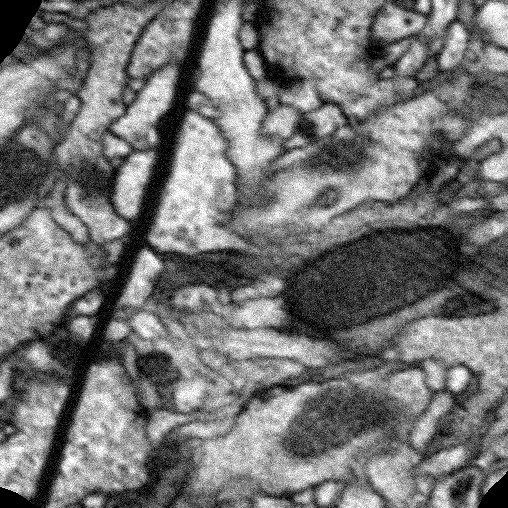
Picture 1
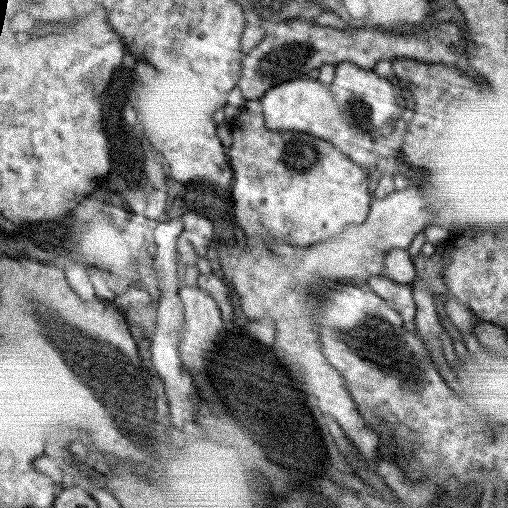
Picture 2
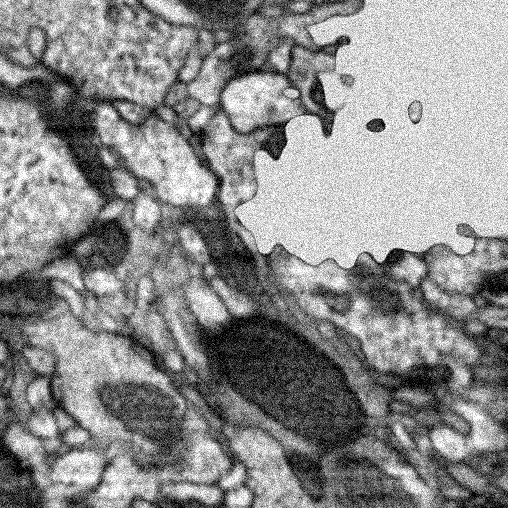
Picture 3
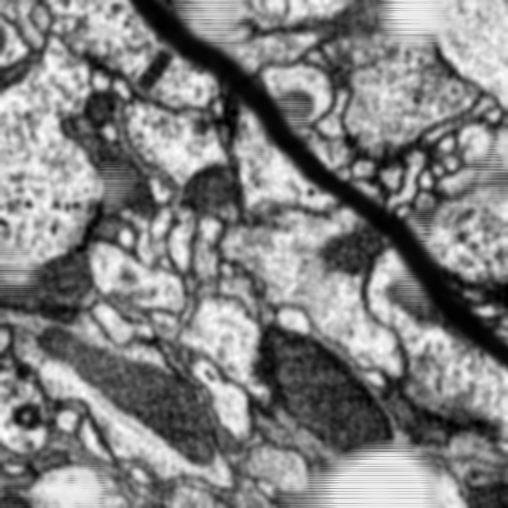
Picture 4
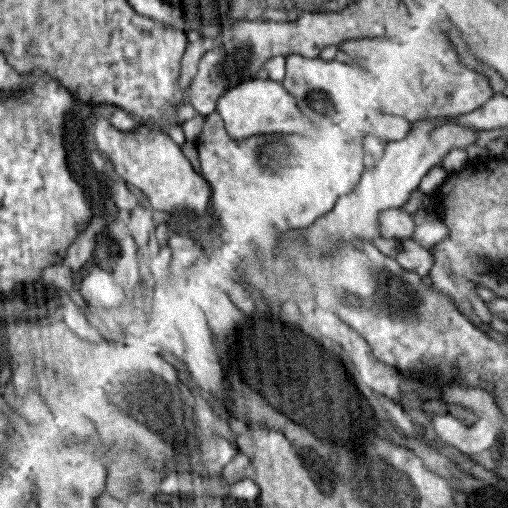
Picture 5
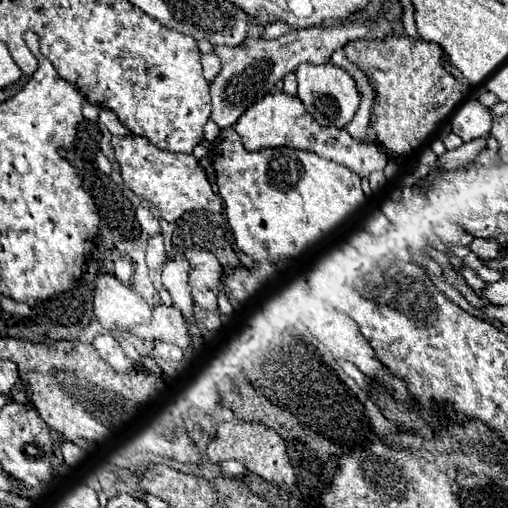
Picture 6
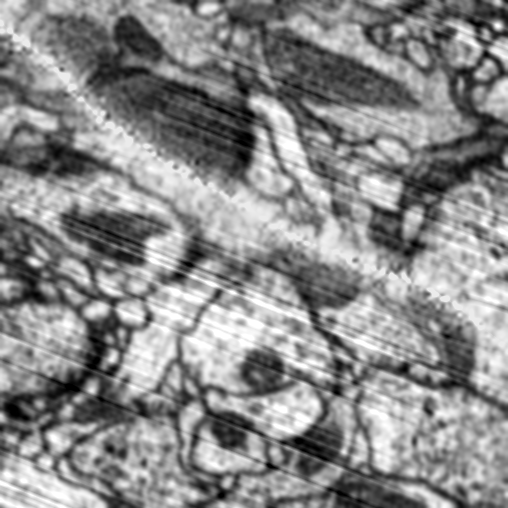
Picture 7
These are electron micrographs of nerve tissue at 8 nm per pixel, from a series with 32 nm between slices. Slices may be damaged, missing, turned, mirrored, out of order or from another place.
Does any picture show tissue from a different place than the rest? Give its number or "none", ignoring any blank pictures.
none

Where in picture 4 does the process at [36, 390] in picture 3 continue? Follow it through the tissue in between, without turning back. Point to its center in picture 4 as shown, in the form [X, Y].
[66, 421]

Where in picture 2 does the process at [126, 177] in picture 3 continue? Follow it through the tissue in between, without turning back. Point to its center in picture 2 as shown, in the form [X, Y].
[152, 168]

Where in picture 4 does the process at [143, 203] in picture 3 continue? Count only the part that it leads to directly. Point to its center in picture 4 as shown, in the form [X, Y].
[161, 223]

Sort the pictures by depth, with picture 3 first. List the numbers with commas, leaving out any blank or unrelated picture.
3, 1, 5, 7, 2, 6, 4

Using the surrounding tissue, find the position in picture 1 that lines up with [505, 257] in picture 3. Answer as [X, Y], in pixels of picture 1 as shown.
[359, 29]

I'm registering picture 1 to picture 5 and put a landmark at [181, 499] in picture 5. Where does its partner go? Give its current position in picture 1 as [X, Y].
[437, 439]

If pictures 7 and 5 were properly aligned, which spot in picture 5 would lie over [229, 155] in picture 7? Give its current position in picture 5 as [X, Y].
[255, 341]

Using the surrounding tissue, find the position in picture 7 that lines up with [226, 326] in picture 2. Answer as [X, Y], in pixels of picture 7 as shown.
[237, 173]

